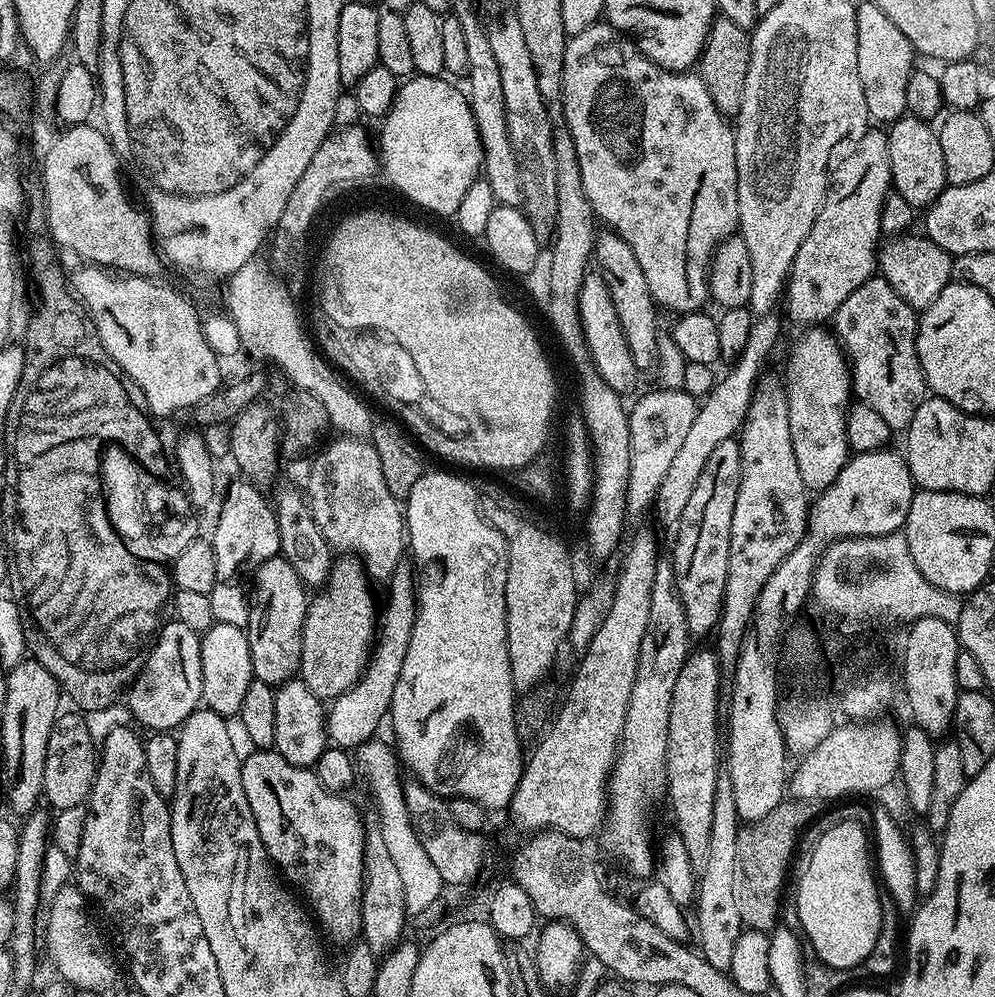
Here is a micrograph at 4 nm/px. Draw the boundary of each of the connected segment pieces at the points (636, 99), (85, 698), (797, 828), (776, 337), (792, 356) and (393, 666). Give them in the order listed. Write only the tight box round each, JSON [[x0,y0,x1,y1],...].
[[562,22,740,314],[22,592,156,713],[738,798,826,933],[654,310,780,526],[786,326,854,494],[326,562,418,750]]

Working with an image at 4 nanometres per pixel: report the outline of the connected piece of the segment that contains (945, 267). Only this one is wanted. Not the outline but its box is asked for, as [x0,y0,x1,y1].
[878,234,953,308]

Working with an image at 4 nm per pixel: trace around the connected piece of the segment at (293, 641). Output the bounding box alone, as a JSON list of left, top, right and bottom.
[246,554,310,686]

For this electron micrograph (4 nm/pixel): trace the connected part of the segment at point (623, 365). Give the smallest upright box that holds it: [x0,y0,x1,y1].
[580,271,638,394]

